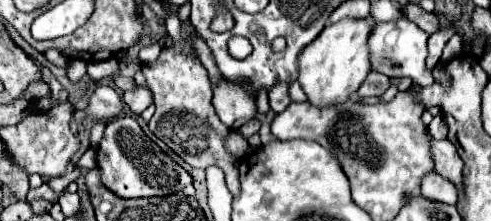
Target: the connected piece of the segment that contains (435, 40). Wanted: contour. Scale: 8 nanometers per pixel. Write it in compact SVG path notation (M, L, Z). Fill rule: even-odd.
M446 26L442 34L434 34L428 38L428 58L426 58L426 66L432 70L436 66L436 62L442 56L442 48L444 44L450 40L450 36L456 32L454 26Z

